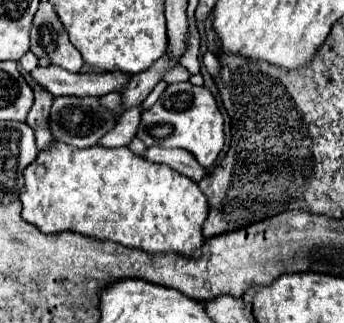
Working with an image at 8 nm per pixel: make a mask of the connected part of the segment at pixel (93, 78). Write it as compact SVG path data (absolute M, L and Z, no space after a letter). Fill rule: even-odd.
M57 65L47 67L35 67L31 71L33 81L47 89L53 97L61 95L77 95L77 97L89 97L89 95L107 95L111 91L121 91L125 81L129 81L129 75L125 73L69 73Z

